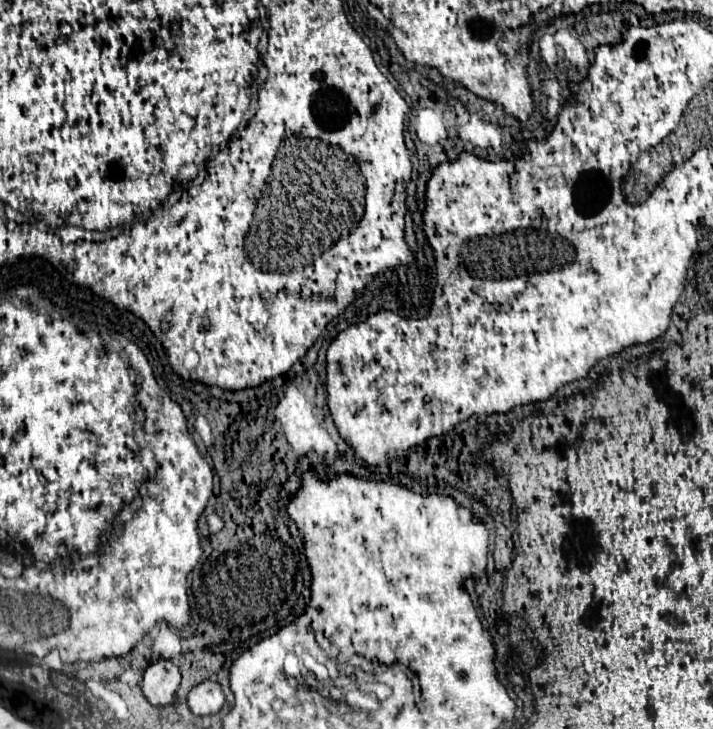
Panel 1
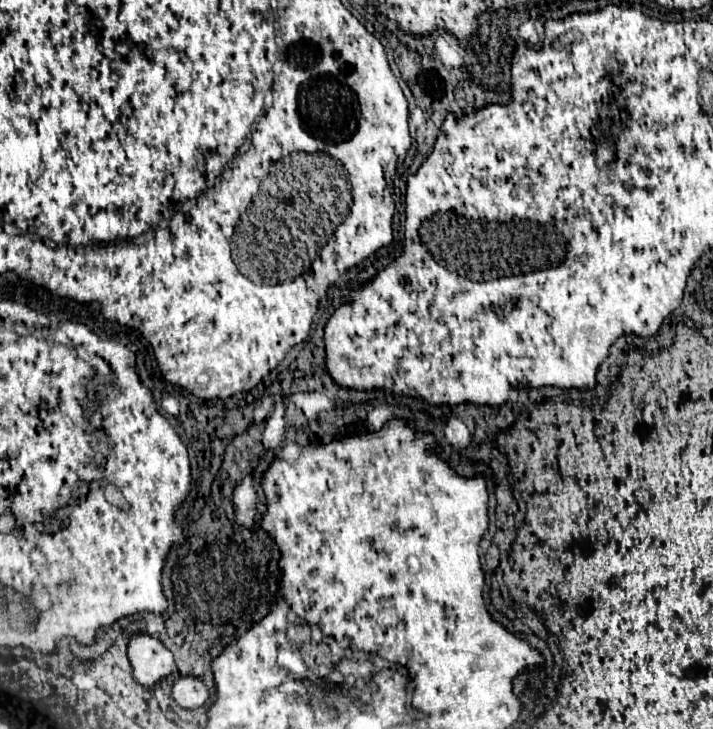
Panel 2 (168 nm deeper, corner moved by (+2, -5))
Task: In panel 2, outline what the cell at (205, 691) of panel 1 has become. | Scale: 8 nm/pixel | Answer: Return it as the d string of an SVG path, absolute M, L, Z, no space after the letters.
M184 676L172 684L172 698L180 708L200 708L208 700L208 690L200 678Z

